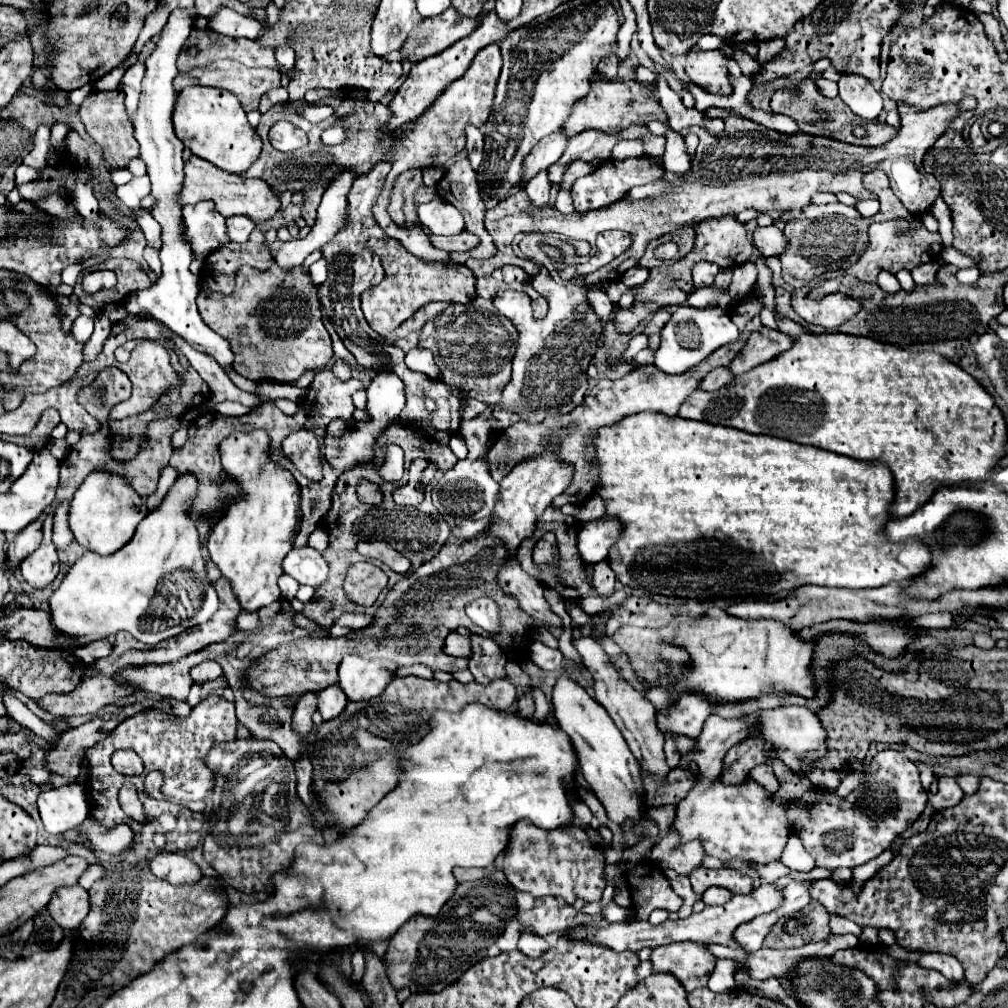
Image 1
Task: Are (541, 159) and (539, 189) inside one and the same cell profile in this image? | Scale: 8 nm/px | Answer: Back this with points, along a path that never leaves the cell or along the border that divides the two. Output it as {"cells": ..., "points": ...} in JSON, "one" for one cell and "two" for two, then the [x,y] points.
{"cells":"two","points":[[523,185],[528,184],[539,171],[547,170]]}

